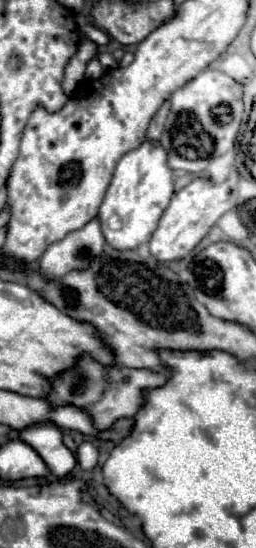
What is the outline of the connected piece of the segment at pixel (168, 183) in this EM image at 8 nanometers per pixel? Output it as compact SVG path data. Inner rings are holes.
M143 140L127 152L113 172L105 200L99 208L99 220L105 240L117 250L135 250L147 244L157 222L173 196L173 172L167 164L167 152L159 140Z

